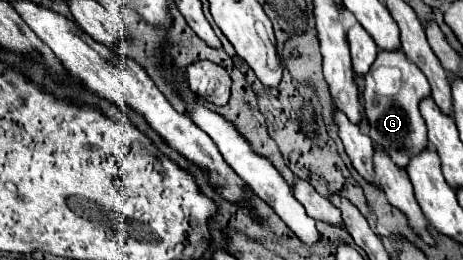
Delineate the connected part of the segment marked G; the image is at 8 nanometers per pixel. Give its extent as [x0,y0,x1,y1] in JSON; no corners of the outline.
[363,51,431,169]

